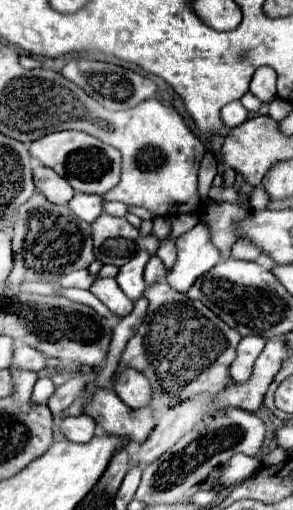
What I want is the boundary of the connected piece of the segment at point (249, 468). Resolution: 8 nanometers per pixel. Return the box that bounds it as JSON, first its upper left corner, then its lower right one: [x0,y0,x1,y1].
[210,453,260,492]

